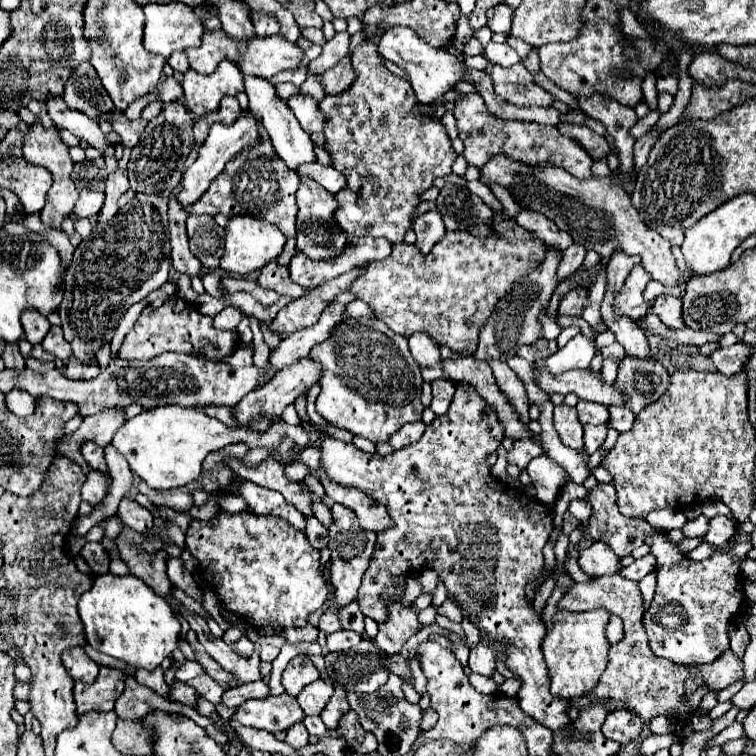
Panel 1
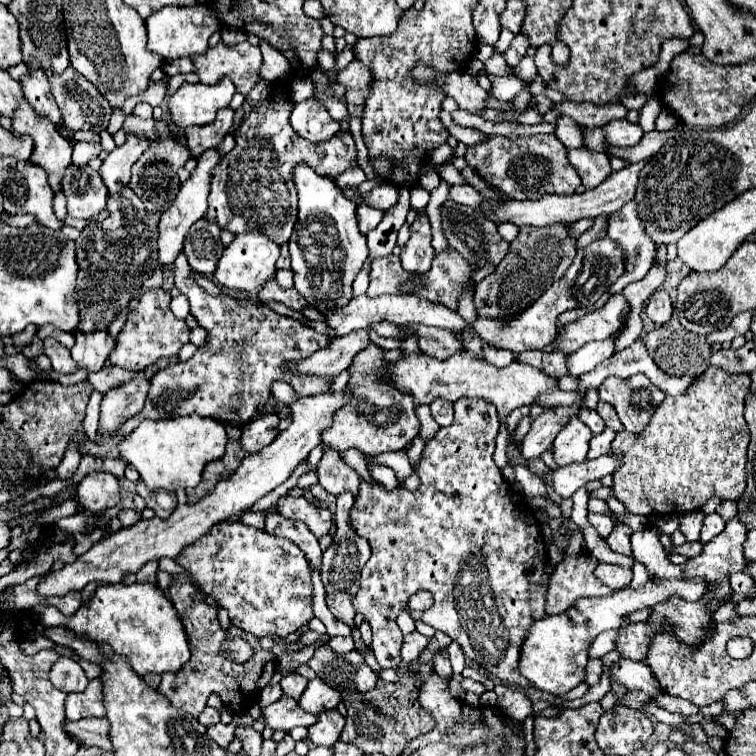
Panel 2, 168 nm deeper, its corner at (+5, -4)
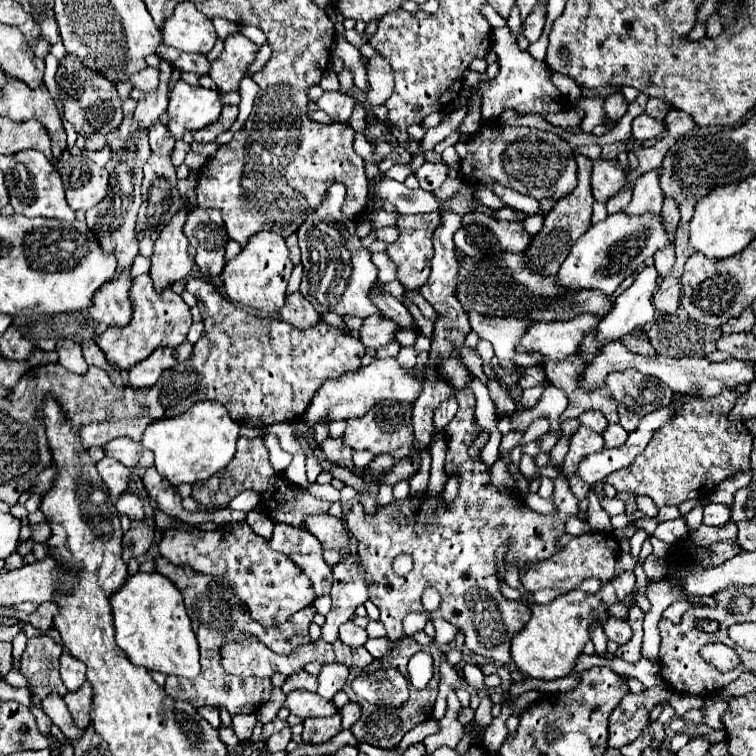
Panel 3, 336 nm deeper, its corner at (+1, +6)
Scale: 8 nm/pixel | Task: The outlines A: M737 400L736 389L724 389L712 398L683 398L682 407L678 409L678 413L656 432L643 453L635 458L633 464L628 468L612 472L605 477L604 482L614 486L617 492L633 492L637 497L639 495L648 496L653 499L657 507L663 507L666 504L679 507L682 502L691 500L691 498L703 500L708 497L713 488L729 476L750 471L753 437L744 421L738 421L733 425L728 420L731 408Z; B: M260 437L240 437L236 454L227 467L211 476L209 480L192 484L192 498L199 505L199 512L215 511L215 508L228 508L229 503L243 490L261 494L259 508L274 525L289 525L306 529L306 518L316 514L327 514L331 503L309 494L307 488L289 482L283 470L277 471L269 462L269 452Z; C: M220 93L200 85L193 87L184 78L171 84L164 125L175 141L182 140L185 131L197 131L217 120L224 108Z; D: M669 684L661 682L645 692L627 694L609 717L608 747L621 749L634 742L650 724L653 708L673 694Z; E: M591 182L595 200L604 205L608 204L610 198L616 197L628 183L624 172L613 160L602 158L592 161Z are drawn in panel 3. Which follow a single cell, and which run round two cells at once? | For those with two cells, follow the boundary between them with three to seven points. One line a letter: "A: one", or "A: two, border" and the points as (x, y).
A: one
B: one
C: one
D: one
E: one

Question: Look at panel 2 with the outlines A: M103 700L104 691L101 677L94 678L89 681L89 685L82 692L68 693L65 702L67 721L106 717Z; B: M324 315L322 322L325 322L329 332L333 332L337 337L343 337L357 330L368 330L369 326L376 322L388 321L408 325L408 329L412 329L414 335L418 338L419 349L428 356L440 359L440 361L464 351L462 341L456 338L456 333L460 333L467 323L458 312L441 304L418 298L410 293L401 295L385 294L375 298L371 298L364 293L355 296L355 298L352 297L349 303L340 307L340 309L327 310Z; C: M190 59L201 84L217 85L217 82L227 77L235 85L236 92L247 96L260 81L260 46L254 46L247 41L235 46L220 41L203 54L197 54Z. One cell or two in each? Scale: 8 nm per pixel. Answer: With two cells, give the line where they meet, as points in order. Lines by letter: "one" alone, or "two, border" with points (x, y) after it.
A: one
B: two, border (408, 325), (432, 325), (452, 330), (455, 333)
C: one

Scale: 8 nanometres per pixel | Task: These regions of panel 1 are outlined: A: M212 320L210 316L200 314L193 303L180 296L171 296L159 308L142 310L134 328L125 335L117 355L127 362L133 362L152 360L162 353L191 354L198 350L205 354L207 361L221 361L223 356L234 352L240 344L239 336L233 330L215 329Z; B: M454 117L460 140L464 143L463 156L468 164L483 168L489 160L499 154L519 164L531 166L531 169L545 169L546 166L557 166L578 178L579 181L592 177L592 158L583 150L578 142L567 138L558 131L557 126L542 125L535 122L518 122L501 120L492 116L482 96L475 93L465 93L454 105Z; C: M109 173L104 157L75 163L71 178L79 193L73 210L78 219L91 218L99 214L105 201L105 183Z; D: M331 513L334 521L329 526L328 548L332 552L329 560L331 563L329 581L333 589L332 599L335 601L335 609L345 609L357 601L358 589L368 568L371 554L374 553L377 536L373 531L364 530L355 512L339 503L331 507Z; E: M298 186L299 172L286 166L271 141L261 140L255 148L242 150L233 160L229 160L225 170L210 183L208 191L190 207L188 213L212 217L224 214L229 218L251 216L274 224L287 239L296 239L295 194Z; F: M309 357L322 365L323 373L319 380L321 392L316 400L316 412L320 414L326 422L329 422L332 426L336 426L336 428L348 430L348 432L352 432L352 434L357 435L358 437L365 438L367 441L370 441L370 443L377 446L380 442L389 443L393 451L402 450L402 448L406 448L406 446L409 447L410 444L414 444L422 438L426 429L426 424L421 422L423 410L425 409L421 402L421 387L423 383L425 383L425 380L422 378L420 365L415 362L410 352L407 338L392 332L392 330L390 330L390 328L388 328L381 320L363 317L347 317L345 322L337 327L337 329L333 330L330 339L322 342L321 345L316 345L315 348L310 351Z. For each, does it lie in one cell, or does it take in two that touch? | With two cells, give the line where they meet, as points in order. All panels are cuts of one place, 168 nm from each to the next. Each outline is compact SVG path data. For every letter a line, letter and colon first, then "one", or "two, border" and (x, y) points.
A: one
B: one
C: one
D: one
E: one
F: two, border (420, 421), (416, 420), (405, 424), (389, 438), (389, 442)

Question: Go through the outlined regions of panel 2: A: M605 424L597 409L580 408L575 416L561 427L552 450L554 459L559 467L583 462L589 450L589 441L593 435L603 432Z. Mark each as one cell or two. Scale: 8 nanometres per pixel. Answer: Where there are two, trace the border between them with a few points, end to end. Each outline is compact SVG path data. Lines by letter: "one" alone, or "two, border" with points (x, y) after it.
A: two, border (576, 414), (585, 424), (593, 434)

